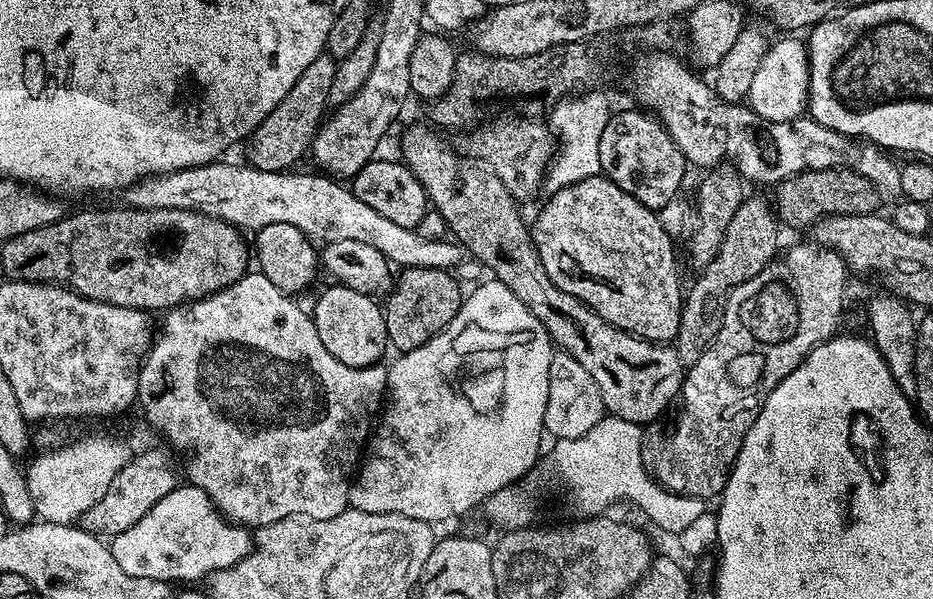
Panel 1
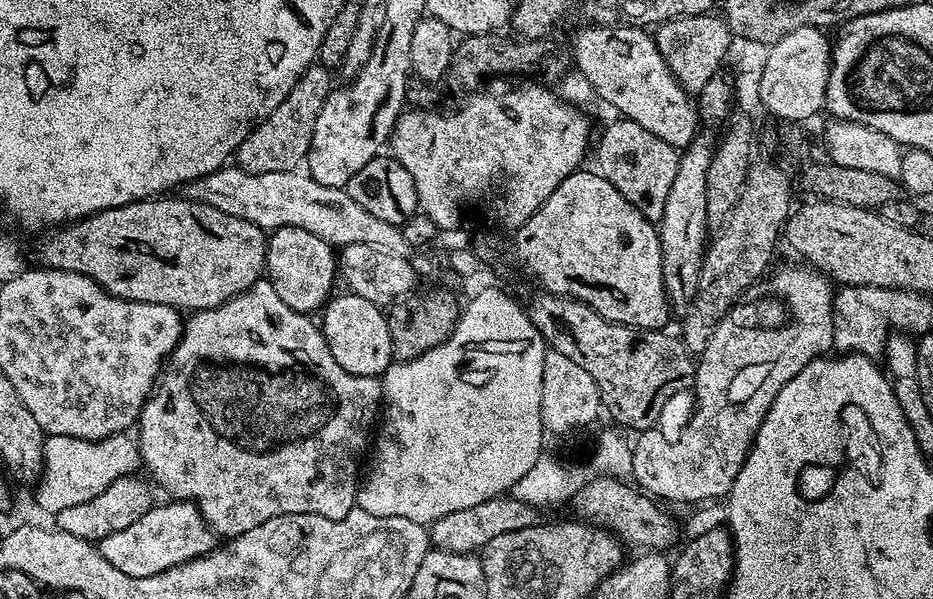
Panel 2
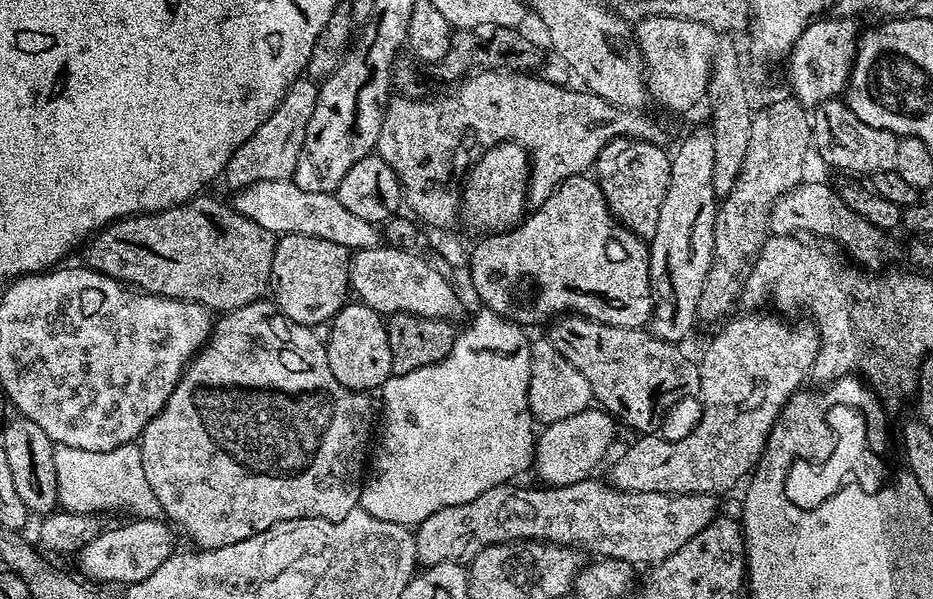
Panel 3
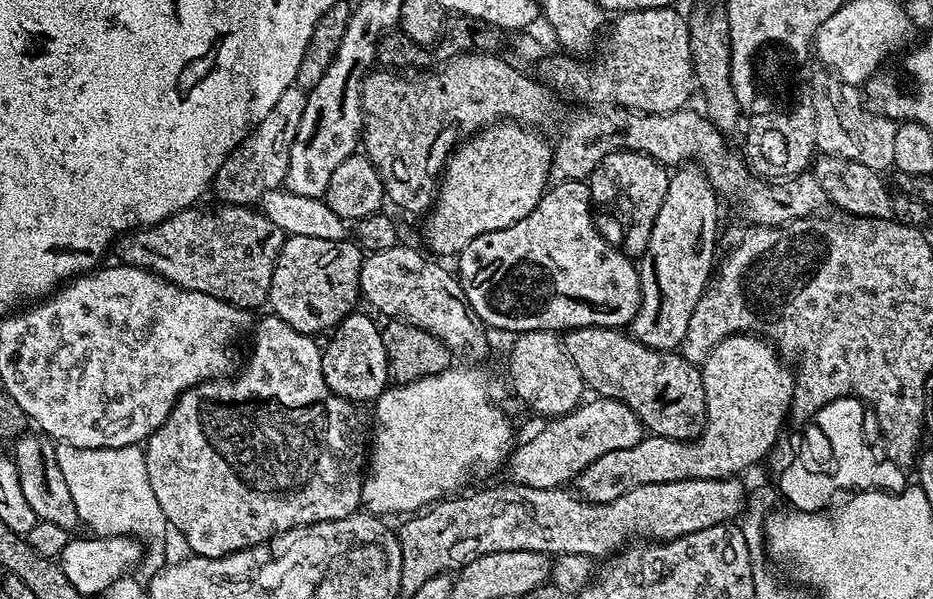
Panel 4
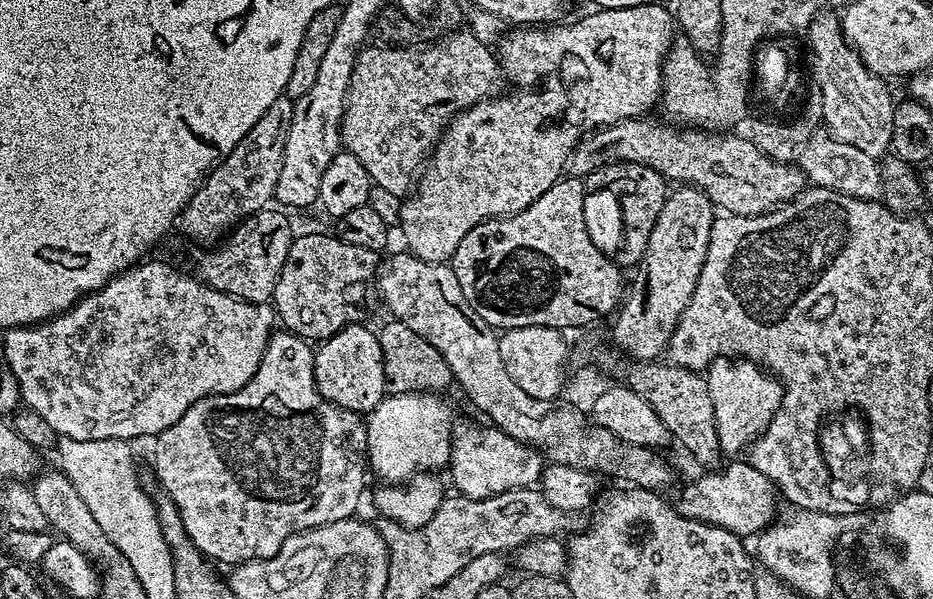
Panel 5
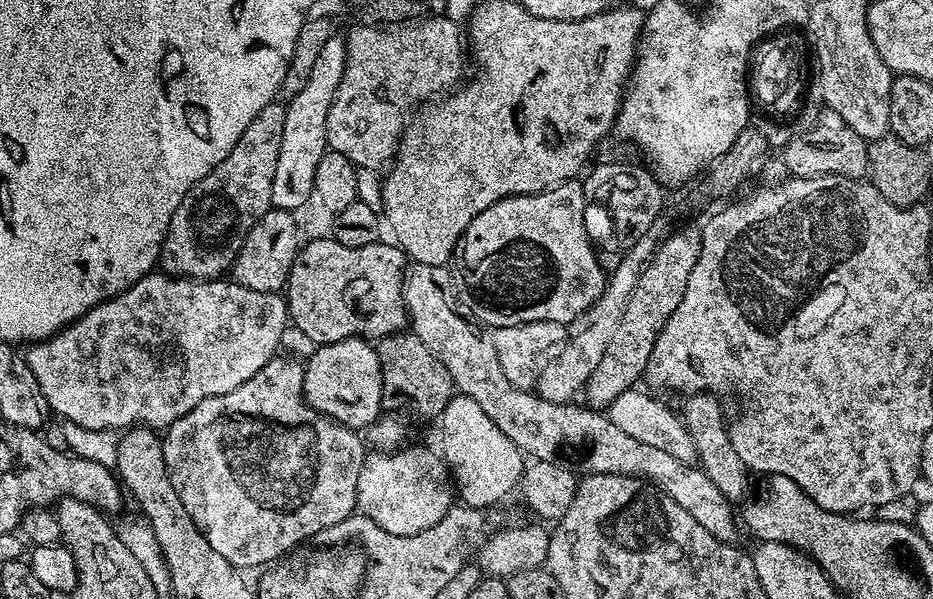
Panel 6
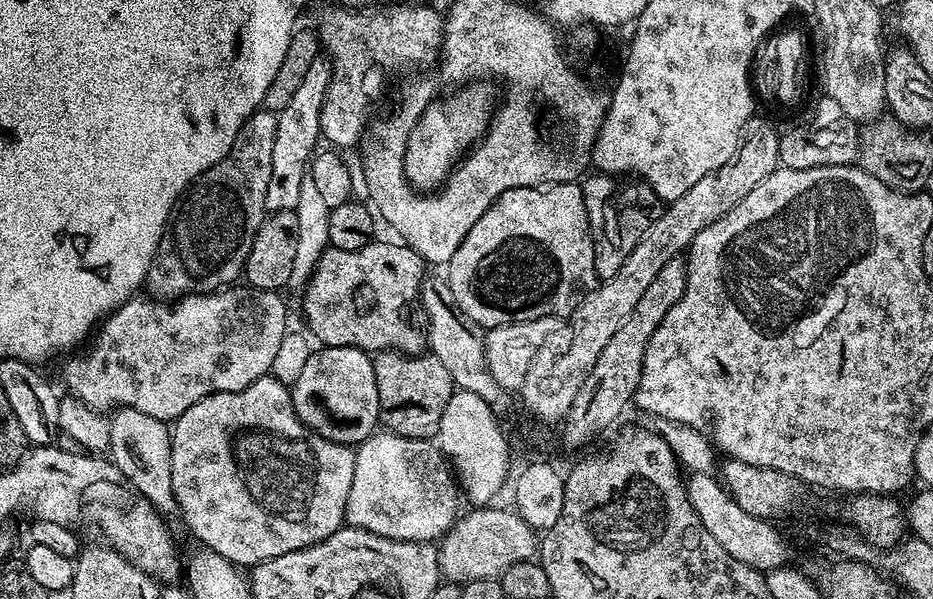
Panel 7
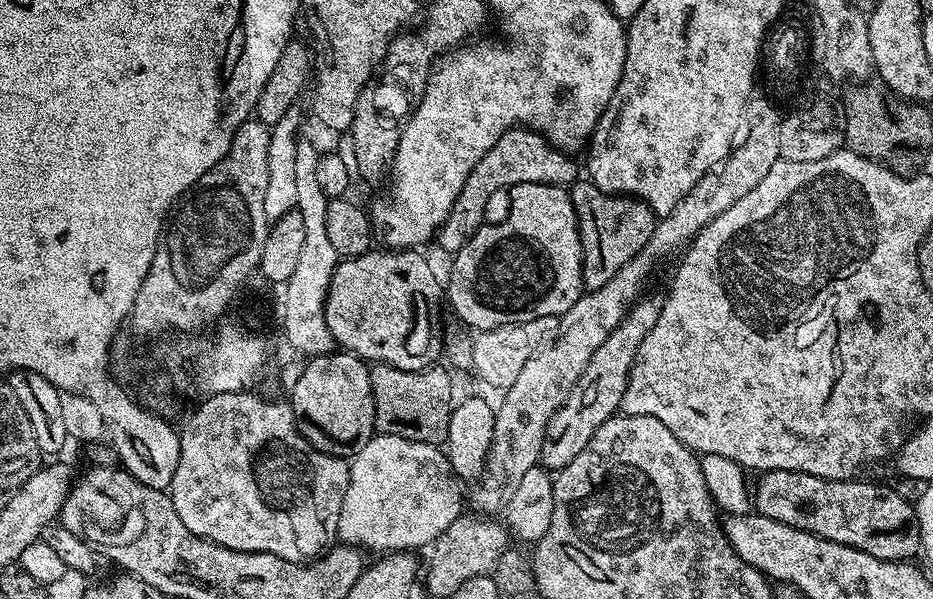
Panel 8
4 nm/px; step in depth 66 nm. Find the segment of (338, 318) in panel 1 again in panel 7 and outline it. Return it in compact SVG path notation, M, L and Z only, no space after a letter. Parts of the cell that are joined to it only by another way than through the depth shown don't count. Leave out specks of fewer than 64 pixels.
M350 346L317 347L317 352L312 352L304 360L304 365L300 368L300 373L296 376L296 381L291 381L290 391L292 393L292 405L298 414L298 418L312 432L316 432L322 438L330 442L338 442L349 446L359 446L364 440L370 438L377 431L380 424L380 403L378 402L378 382L374 378L374 366L372 365L372 356L363 352L361 348L351 348Z

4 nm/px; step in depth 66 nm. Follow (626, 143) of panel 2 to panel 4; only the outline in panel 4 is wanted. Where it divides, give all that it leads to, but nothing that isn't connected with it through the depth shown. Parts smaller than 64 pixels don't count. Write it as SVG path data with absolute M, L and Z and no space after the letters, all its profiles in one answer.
M615 152L604 159L598 172L601 186L608 188L610 195L617 196L624 207L620 212L624 219L623 251L633 258L643 256L650 242L650 230L654 230L654 218L658 218L662 198L666 198L669 169L641 152Z

